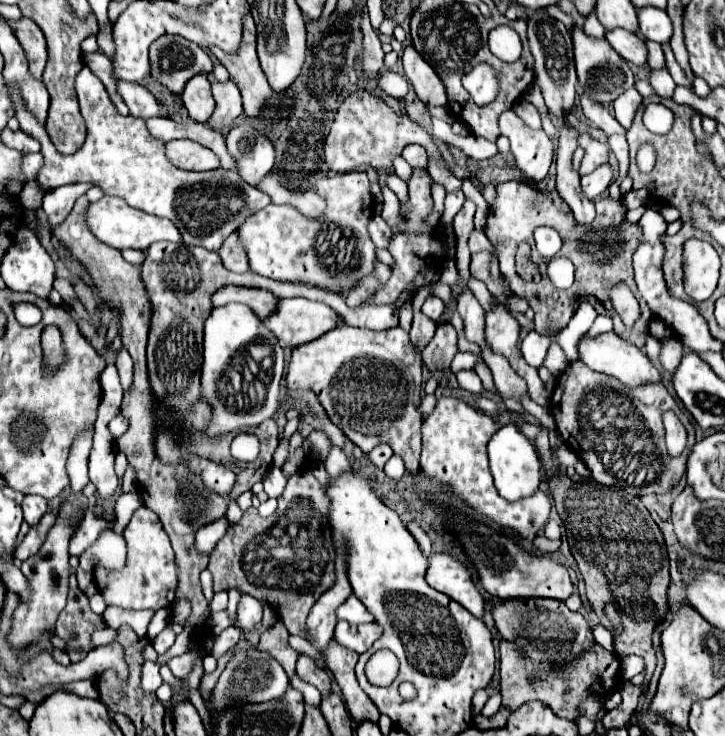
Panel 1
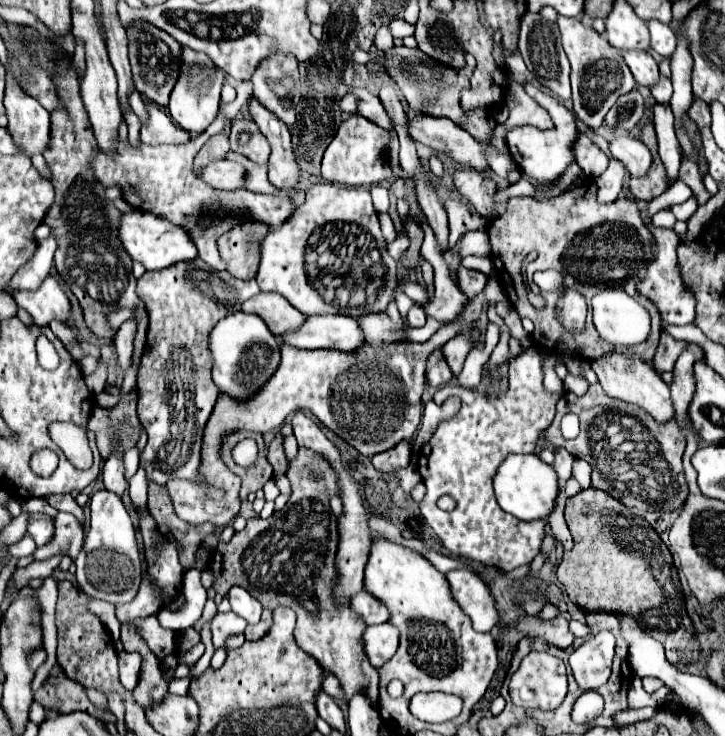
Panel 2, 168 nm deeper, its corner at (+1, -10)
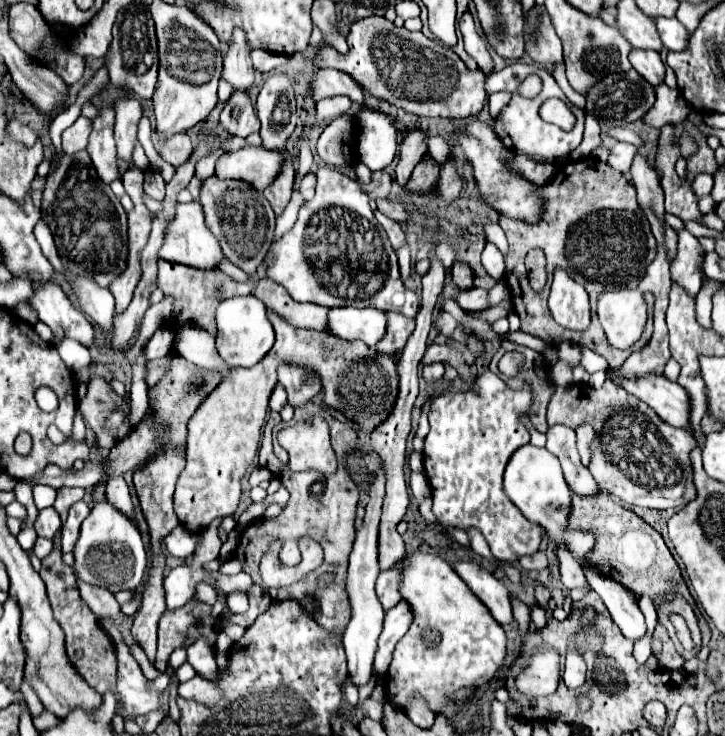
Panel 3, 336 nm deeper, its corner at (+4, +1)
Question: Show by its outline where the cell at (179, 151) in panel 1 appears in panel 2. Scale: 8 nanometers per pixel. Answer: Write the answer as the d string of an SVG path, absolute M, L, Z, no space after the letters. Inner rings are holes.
M215 161L203 167L201 179L215 189L241 189L245 179L245 169L233 161Z

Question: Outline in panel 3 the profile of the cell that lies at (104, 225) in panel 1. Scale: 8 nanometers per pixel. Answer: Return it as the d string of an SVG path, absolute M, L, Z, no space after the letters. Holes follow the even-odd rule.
M198 200L176 206L176 218L168 226L168 232L164 236L164 244L160 250L160 258L168 262L176 262L176 264L186 264L192 268L204 268L204 270L216 270L220 262L224 260L224 254L216 236L212 236L212 232L208 230L204 222L204 212Z

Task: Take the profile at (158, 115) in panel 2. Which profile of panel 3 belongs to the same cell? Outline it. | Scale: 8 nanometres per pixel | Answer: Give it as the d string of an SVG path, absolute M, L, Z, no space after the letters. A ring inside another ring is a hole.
M186 134L172 136L162 146L162 158L168 160L172 166L184 164L190 158L190 154L192 154L192 144L190 144L190 138Z

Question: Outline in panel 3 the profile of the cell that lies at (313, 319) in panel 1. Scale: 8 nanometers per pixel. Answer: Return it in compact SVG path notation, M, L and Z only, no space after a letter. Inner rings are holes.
M332 308L330 332L342 340L362 340L374 346L386 334L386 312L376 308Z

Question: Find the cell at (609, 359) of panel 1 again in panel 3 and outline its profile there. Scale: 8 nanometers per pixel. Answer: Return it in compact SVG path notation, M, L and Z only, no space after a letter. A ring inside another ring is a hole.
M644 376L640 380L622 380L622 388L646 402L664 422L676 428L692 428L688 392L664 376Z

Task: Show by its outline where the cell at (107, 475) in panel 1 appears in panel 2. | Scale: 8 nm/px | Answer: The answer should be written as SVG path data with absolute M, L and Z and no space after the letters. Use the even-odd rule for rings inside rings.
M105 487L97 489L91 495L89 531L85 535L85 547L75 559L75 563L77 563L77 581L81 589L95 599L103 599L113 605L127 603L139 591L143 567L141 567L135 527L131 523L129 513L123 507L121 497Z

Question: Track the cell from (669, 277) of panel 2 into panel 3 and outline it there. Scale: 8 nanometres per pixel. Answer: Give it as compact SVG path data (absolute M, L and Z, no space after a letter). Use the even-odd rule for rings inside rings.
M688 230L678 232L678 256L670 266L670 276L692 296L698 294L704 278L704 248Z

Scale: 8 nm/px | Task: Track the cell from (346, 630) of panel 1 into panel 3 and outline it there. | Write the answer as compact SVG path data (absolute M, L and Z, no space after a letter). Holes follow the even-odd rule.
M400 600L394 608L390 608L384 616L384 630L380 634L378 640L378 650L376 650L376 658L374 658L374 668L378 670L378 676L382 678L388 672L390 660L392 660L392 652L398 644L398 640L408 632L410 624L412 624L412 610L408 606L406 600Z

